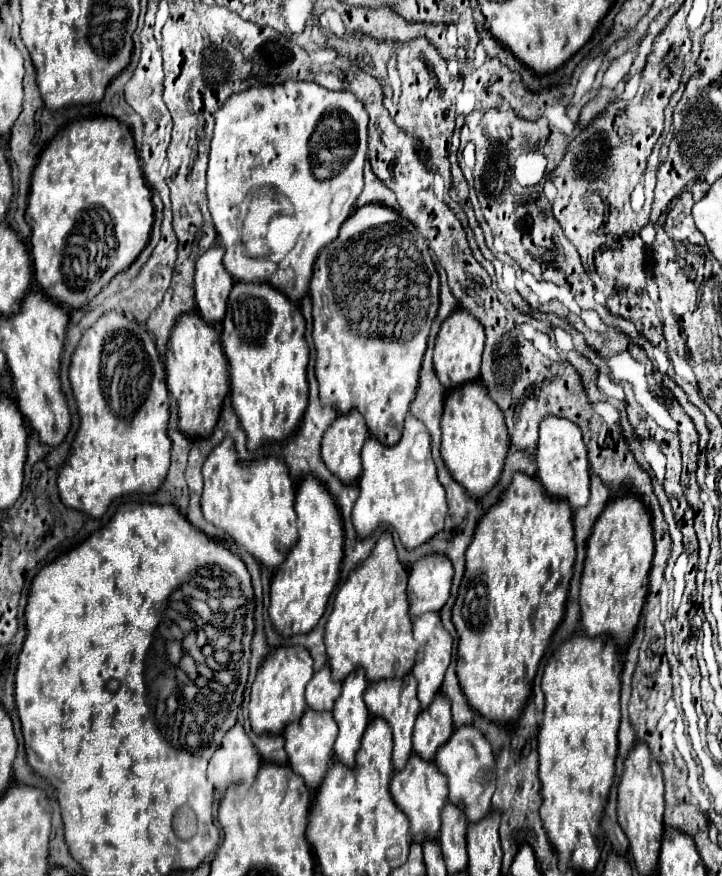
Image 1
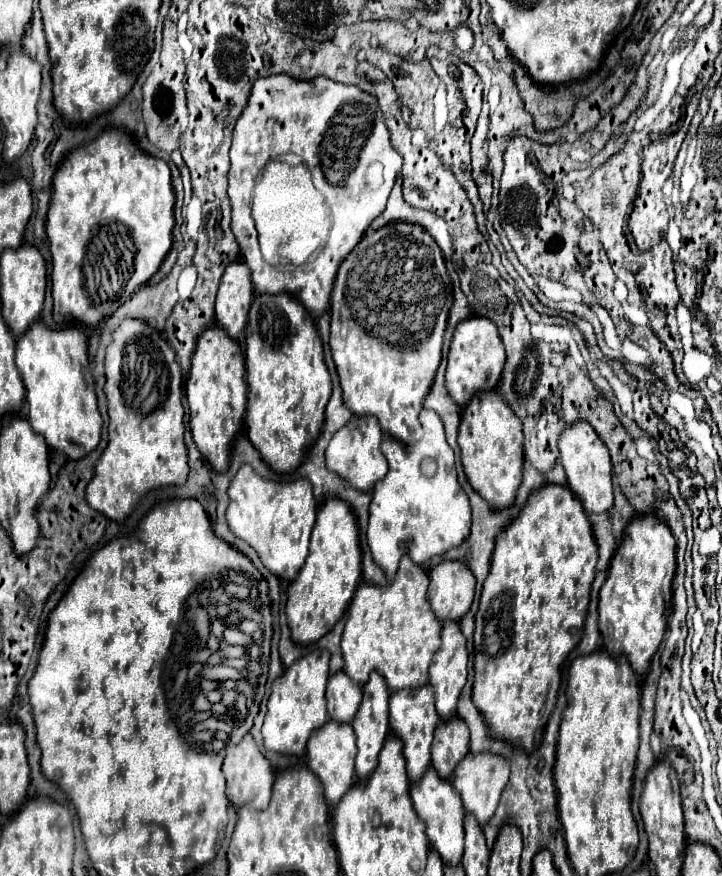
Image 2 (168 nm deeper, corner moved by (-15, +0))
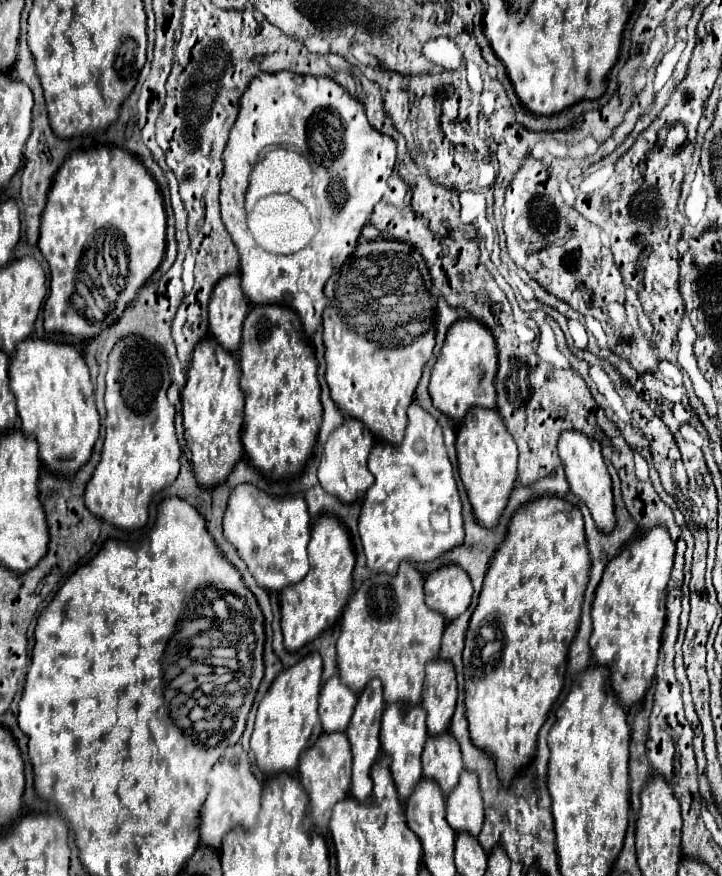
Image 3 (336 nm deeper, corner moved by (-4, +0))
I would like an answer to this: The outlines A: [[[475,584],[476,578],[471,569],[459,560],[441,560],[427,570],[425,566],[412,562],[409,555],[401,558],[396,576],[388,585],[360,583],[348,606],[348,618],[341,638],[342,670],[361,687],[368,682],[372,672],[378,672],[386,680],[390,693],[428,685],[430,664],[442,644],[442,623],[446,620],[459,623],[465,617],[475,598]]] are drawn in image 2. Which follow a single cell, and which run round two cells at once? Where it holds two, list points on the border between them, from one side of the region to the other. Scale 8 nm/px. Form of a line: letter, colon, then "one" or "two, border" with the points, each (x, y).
A: two, border (429, 570), (426, 598), (433, 613), (442, 622)

